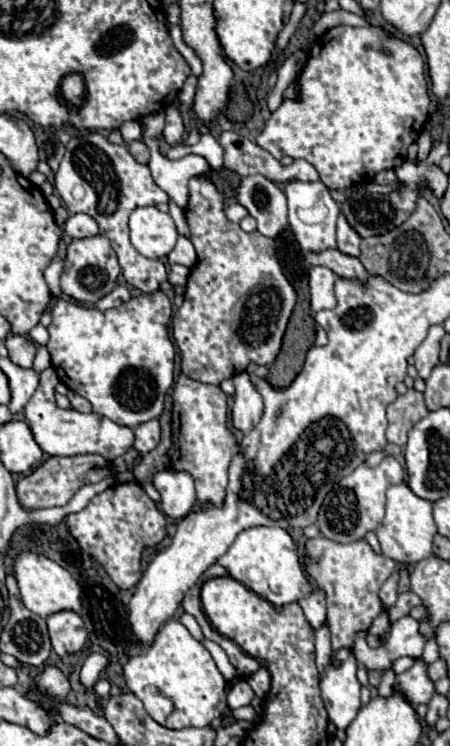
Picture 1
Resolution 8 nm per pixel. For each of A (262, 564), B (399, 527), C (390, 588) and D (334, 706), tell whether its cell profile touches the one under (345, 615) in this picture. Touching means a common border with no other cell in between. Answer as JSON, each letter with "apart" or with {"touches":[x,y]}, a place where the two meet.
{"A":{"touches":[308,577]},"B":{"touches":[390,558]},"C":{"touches":[382,585]},"D":{"touches":[343,648]}}

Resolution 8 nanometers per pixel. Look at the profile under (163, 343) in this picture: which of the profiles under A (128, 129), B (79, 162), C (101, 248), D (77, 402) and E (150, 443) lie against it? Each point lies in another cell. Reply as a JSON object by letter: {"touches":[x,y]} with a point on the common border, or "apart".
{"A":"apart","B":{"touches":[146,292]},"C":{"touches":[74,299]},"D":{"touches":[83,396]},"E":{"touches":[145,422]}}

